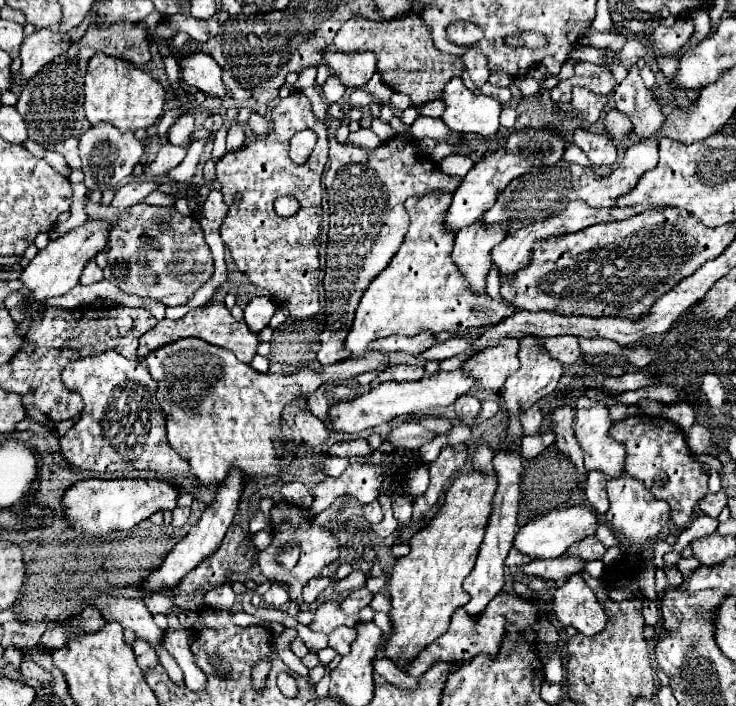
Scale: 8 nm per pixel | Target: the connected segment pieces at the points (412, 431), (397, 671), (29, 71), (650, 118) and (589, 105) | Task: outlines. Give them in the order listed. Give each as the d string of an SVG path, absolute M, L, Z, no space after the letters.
M404 422L400 426L396 426L390 434L388 434L388 442L394 444L394 448L408 448L408 450L418 450L422 444L426 444L428 440L432 440L434 434L428 432L426 428L422 428L418 422Z
M374 658L374 672L384 676L388 682L406 688L406 690L416 690L418 688L418 678L408 676L402 668L398 668L392 660L388 658Z
M40 30L32 36L28 36L22 44L22 50L20 50L22 78L30 80L36 72L42 70L42 66L52 62L56 56L60 56L60 52L64 52L66 46L70 46L70 38L62 38L62 44L58 44L52 38L50 30Z
M632 66L624 82L620 82L614 90L616 108L626 112L634 124L634 132L638 138L648 140L648 136L658 136L664 126L666 114L652 100L652 92L644 86L638 66Z
M574 88L572 100L570 100L570 106L576 110L580 118L586 120L586 126L592 126L600 118L604 104L606 104L606 98L598 98L586 88Z

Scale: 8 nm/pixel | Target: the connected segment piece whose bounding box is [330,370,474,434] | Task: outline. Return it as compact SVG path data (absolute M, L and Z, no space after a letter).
M460 370L454 372L442 372L434 374L430 378L422 378L418 382L384 382L378 388L372 388L370 392L350 400L350 402L336 402L330 408L330 420L334 430L358 434L362 430L374 428L382 422L390 422L396 416L402 414L426 414L430 408L436 406L448 406L458 396L466 394L474 386L474 378L464 376Z

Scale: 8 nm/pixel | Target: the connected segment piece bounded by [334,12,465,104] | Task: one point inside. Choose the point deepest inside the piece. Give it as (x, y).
(423, 72)

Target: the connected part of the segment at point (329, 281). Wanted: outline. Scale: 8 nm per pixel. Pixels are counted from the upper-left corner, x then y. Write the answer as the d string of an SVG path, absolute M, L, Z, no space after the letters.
M394 136L380 144L376 150L362 150L352 144L340 144L336 138L330 138L330 160L324 176L330 204L330 234L328 234L328 254L326 254L326 276L324 276L324 292L326 292L326 326L320 334L320 364L334 364L352 356L344 348L344 336L348 336L354 312L358 302L370 282L388 266L392 256L398 252L402 238L408 230L408 212L404 208L404 200L410 196L426 196L436 190L454 192L460 184L458 176L444 174L432 158L422 154L414 138Z

